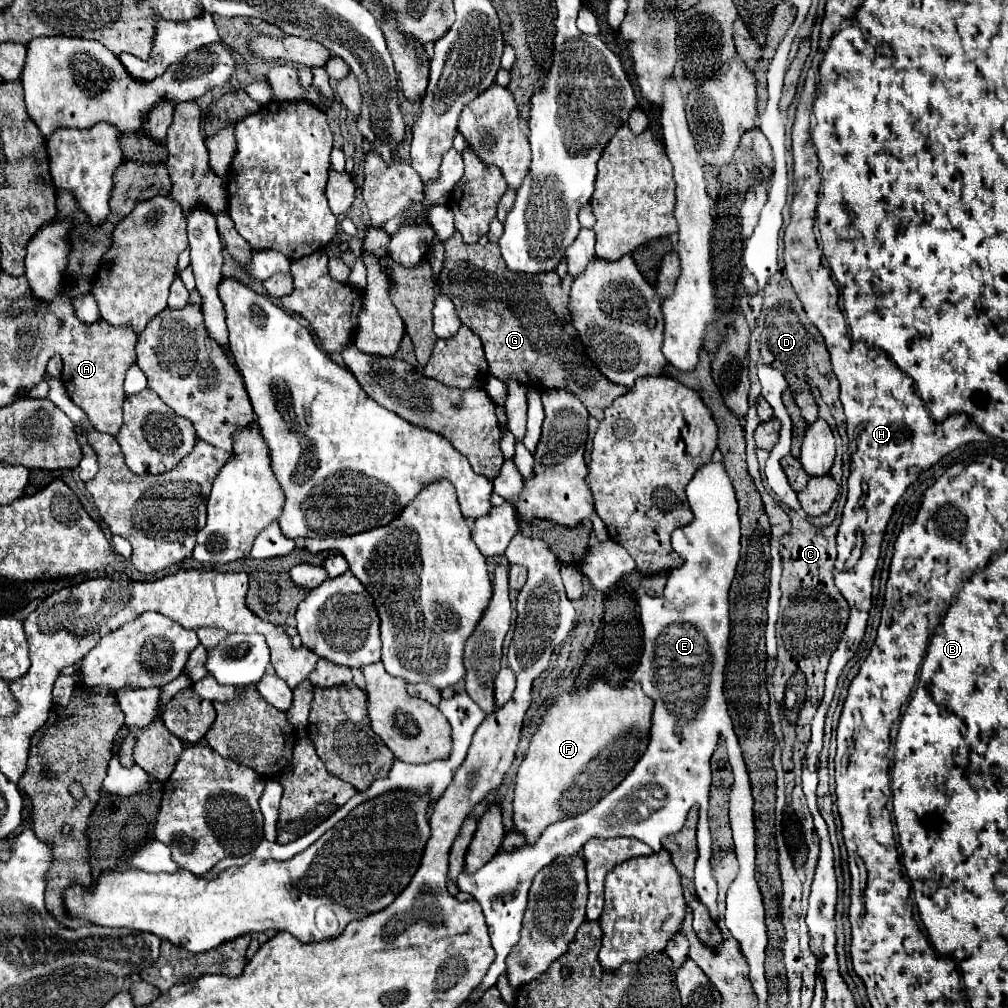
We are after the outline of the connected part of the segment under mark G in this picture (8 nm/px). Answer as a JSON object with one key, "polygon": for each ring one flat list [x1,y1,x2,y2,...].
{"polygon":[[454,232,444,242,444,250,446,258,438,276,432,274,432,266,426,258,414,268,400,266,390,256,380,258,380,266,386,270,390,282,390,300,406,324,420,366,428,362,436,342,432,330,436,294,446,294,454,302,462,324,480,336,490,374,502,382,514,378,536,390,568,390,576,394,598,420,604,418,604,408,608,408,608,404,628,392,626,386,610,382,600,370,596,370,596,364,588,358,584,344,572,326,568,300,574,278,570,274,512,274,500,258,498,244,466,244,460,232]]}

